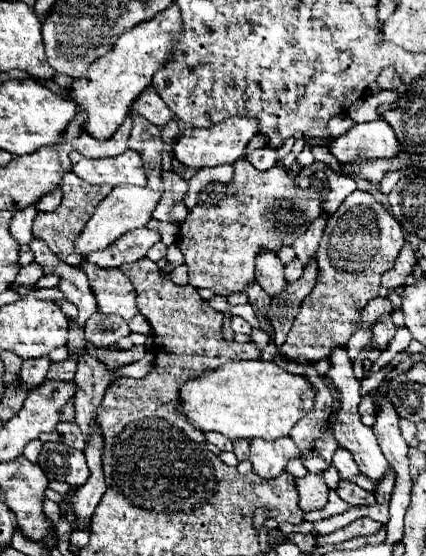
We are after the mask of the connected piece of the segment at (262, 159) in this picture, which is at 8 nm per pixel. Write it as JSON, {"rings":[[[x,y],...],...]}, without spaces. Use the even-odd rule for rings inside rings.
{"rings":[[[258,148],[254,150],[250,156],[248,156],[248,162],[260,170],[260,172],[266,172],[270,170],[274,164],[276,164],[276,150],[272,148]]]}

